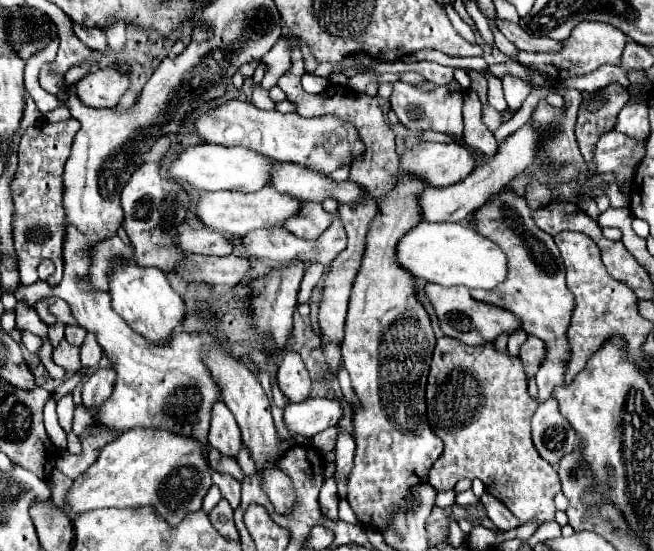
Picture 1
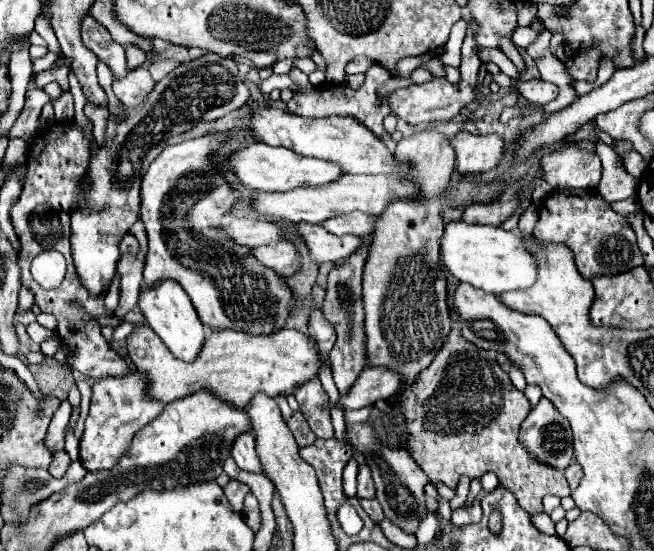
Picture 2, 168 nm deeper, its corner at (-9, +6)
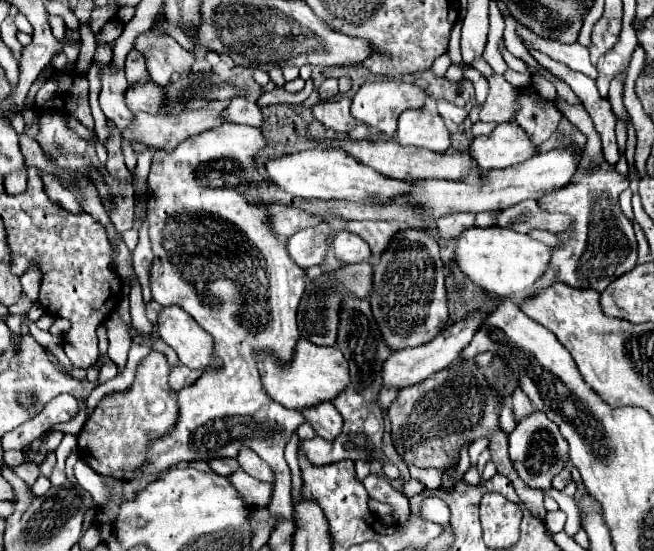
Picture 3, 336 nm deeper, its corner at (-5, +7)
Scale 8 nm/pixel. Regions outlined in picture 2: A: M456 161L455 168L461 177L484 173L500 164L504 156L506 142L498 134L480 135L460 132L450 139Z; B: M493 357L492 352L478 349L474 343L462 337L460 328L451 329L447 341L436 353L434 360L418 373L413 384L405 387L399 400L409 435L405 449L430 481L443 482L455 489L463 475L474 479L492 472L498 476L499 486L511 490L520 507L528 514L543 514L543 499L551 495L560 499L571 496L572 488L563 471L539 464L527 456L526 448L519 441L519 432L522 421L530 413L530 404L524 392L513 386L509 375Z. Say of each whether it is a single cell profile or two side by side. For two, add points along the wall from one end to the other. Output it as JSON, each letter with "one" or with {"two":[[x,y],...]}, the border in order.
{"A":"one","B":"one"}

